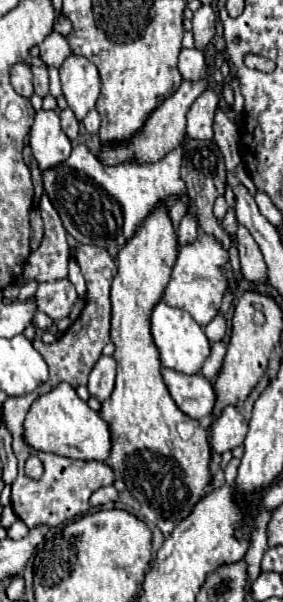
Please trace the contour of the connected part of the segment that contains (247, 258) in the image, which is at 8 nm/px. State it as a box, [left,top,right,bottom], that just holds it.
[236,224,266,282]

